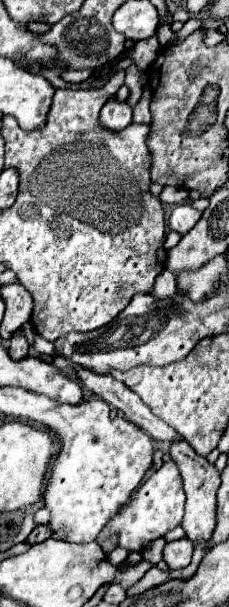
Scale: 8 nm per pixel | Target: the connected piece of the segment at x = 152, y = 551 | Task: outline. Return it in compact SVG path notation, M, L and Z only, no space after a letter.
M165 538L153 540L153 544L149 544L149 548L145 548L145 550L141 552L143 560L147 560L147 562L151 562L151 564L159 564L159 562L161 562L161 552L163 552L165 544L167 544Z

